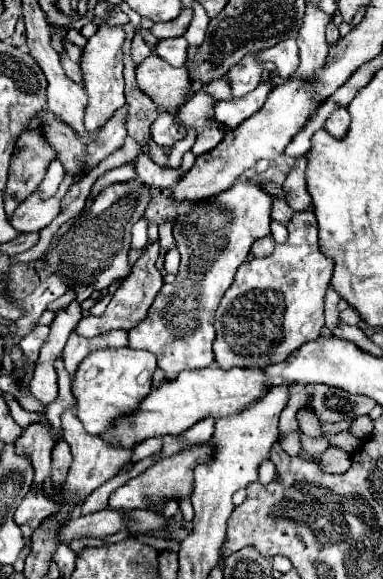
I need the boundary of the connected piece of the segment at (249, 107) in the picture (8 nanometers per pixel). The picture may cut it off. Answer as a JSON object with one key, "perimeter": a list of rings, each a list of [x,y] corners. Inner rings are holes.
{"perimeter":[[[267,77],[249,95],[243,95],[241,99],[231,97],[227,101],[217,101],[215,103],[215,119],[225,129],[235,129],[239,123],[249,119],[253,113],[257,113],[263,107],[271,89],[273,89],[273,79]]]}

